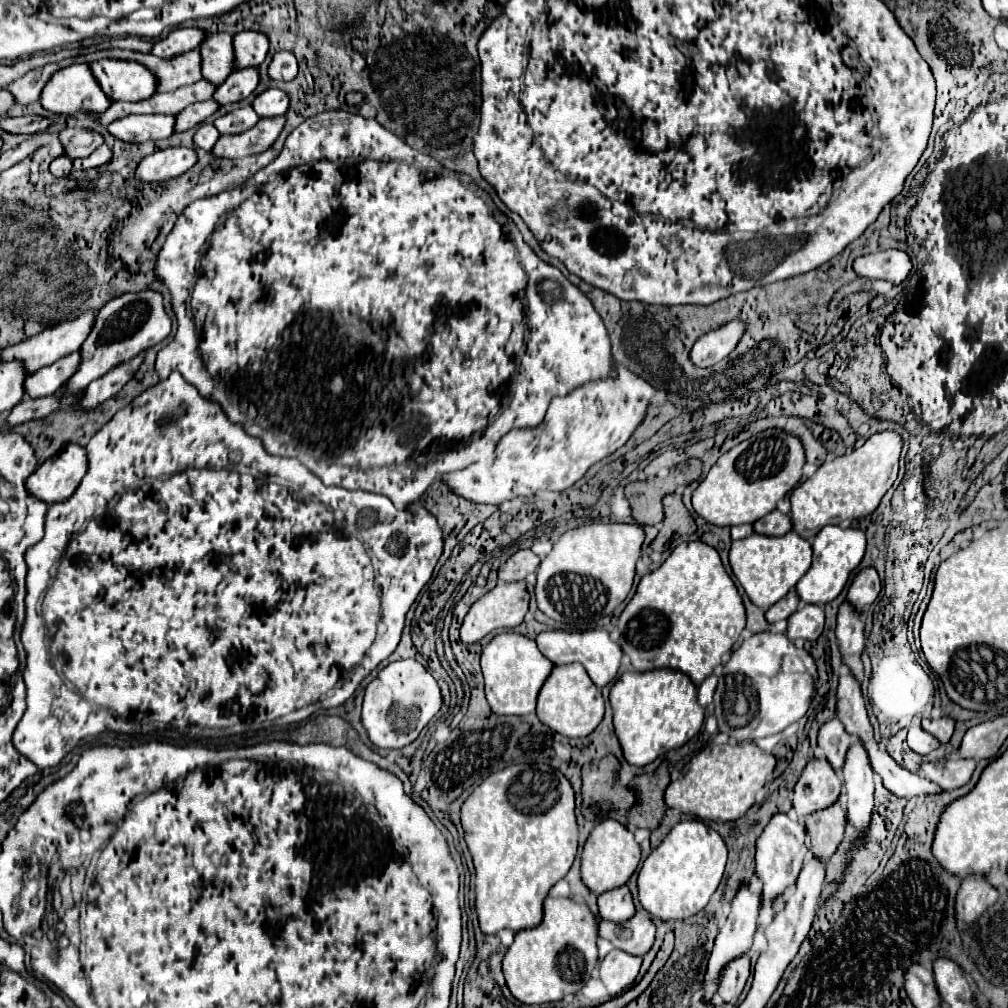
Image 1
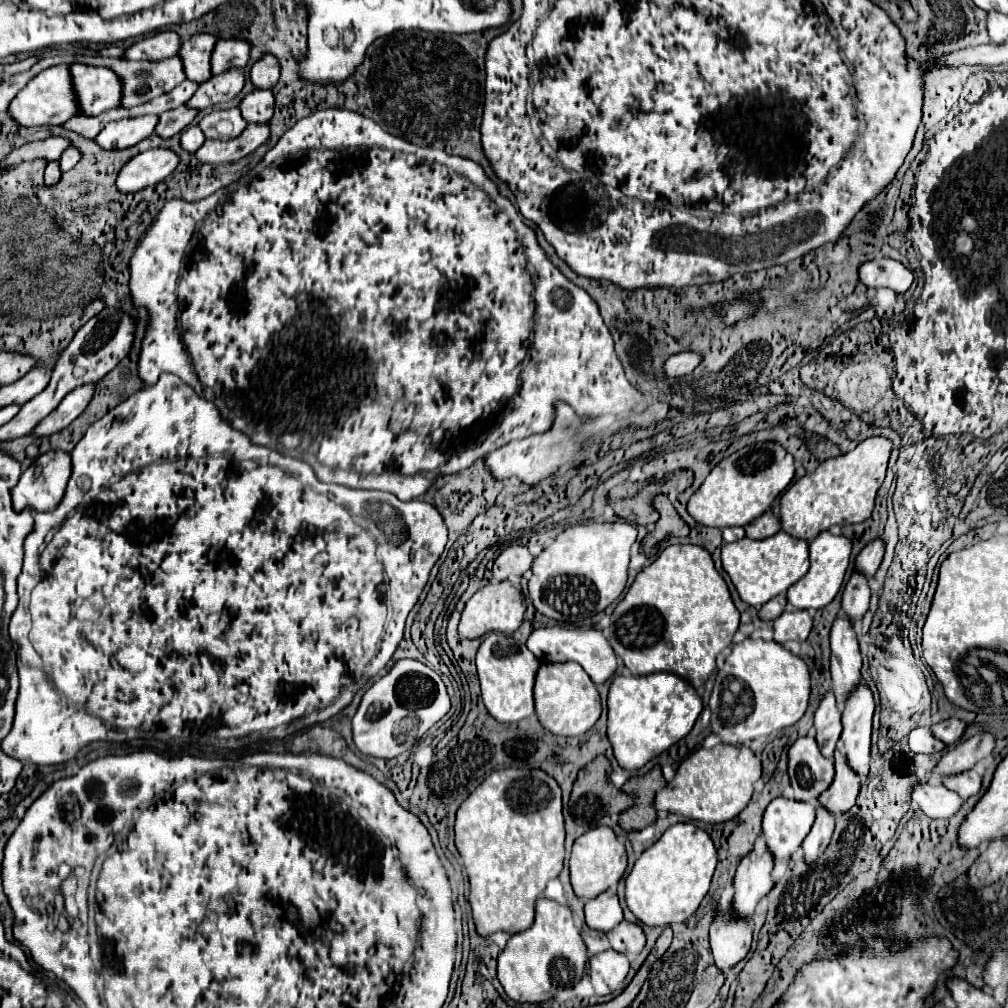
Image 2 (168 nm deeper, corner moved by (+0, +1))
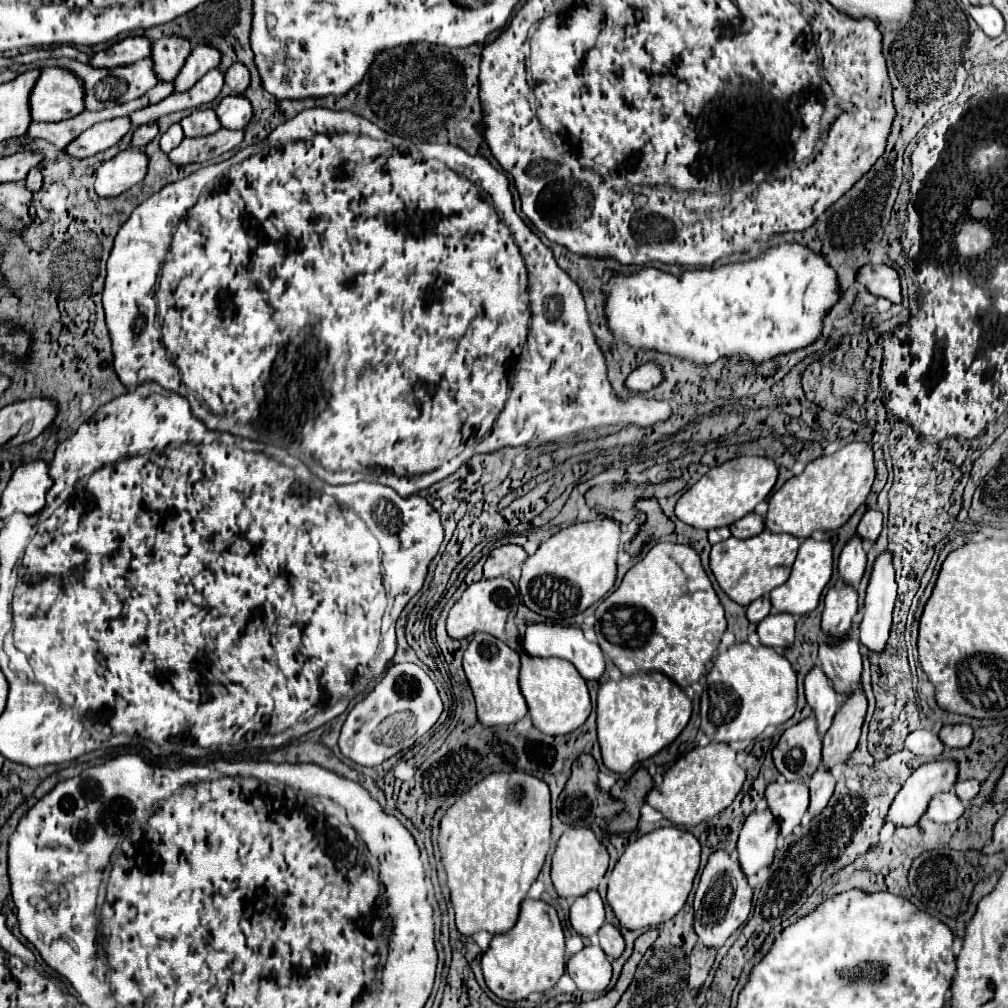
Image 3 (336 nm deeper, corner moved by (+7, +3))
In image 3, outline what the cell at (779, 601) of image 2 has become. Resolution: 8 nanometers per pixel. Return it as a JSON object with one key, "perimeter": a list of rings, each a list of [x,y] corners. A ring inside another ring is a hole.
{"perimeter":[[[769,597],[755,599],[755,601],[747,607],[747,619],[749,619],[751,623],[759,623],[759,621],[765,619],[769,613],[771,613],[771,601],[769,601]]]}

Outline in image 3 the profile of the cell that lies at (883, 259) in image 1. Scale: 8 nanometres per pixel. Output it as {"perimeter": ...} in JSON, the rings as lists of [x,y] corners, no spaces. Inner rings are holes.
{"perimeter":[[[867,263],[865,267],[859,269],[857,281],[873,295],[885,297],[893,303],[901,303],[901,287],[899,287],[899,273],[881,263],[881,265],[871,265]]]}

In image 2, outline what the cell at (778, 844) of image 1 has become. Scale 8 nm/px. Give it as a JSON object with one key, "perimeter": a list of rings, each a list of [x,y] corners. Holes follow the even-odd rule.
{"perimeter":[[[784,797],[770,801],[764,813],[762,829],[768,849],[776,859],[792,855],[814,823],[814,805]]]}

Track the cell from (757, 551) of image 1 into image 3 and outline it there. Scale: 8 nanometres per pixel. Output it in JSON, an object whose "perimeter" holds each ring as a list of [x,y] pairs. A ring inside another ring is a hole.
{"perimeter":[[[763,531],[751,539],[729,537],[711,549],[711,571],[719,581],[721,589],[739,605],[747,607],[751,601],[771,593],[775,587],[783,585],[789,579],[791,567],[795,563],[799,549],[799,539],[793,535],[777,535]]]}

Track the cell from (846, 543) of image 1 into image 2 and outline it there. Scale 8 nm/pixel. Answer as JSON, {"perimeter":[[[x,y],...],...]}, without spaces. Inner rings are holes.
{"perimeter":[[[824,531],[814,541],[810,541],[808,545],[810,545],[810,569],[800,581],[796,581],[788,589],[786,599],[796,609],[812,609],[812,611],[816,611],[816,609],[826,607],[838,595],[838,591],[842,587],[842,581],[844,581],[848,561],[850,561],[852,541],[842,537],[842,535],[832,535],[832,533]]]}

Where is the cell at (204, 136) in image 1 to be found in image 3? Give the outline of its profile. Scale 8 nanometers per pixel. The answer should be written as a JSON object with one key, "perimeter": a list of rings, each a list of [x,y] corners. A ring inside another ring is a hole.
{"perimeter":[[[171,125],[171,127],[167,129],[167,133],[161,137],[161,149],[163,149],[165,153],[169,153],[169,151],[175,149],[177,145],[181,145],[183,139],[185,139],[185,135],[183,135],[181,125]]]}

